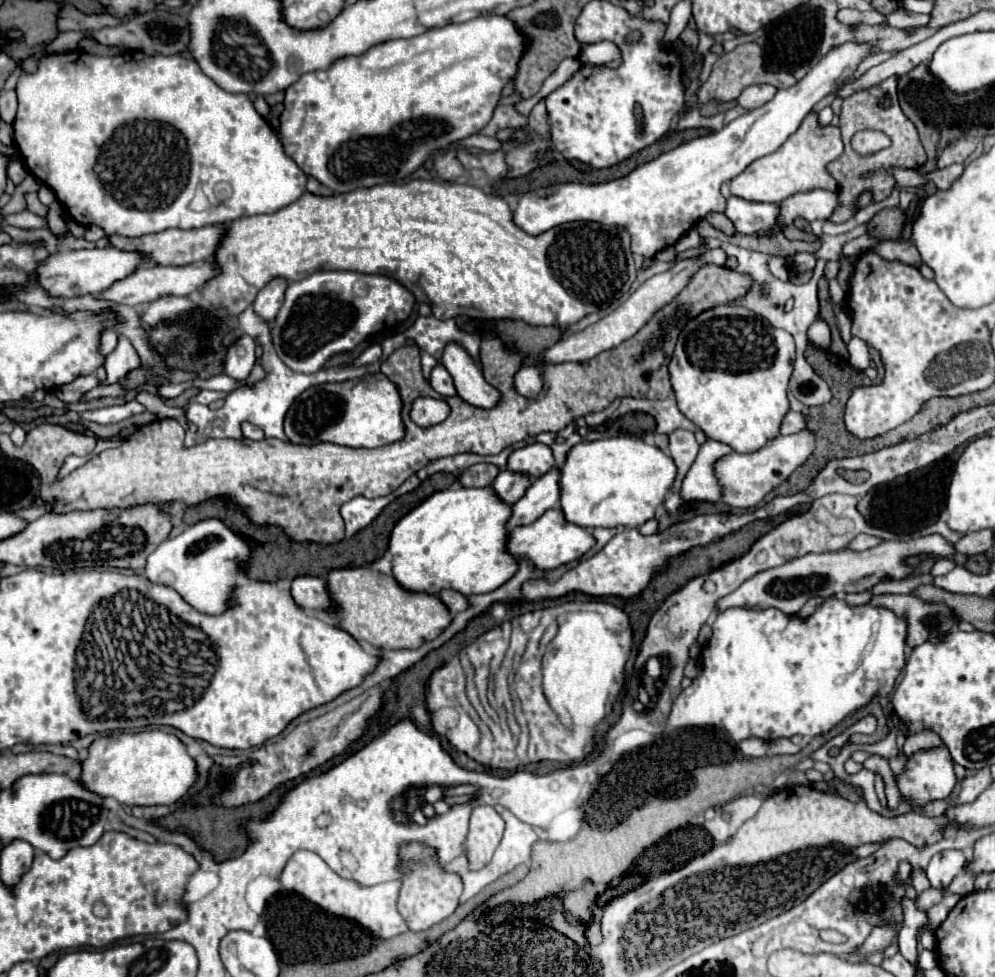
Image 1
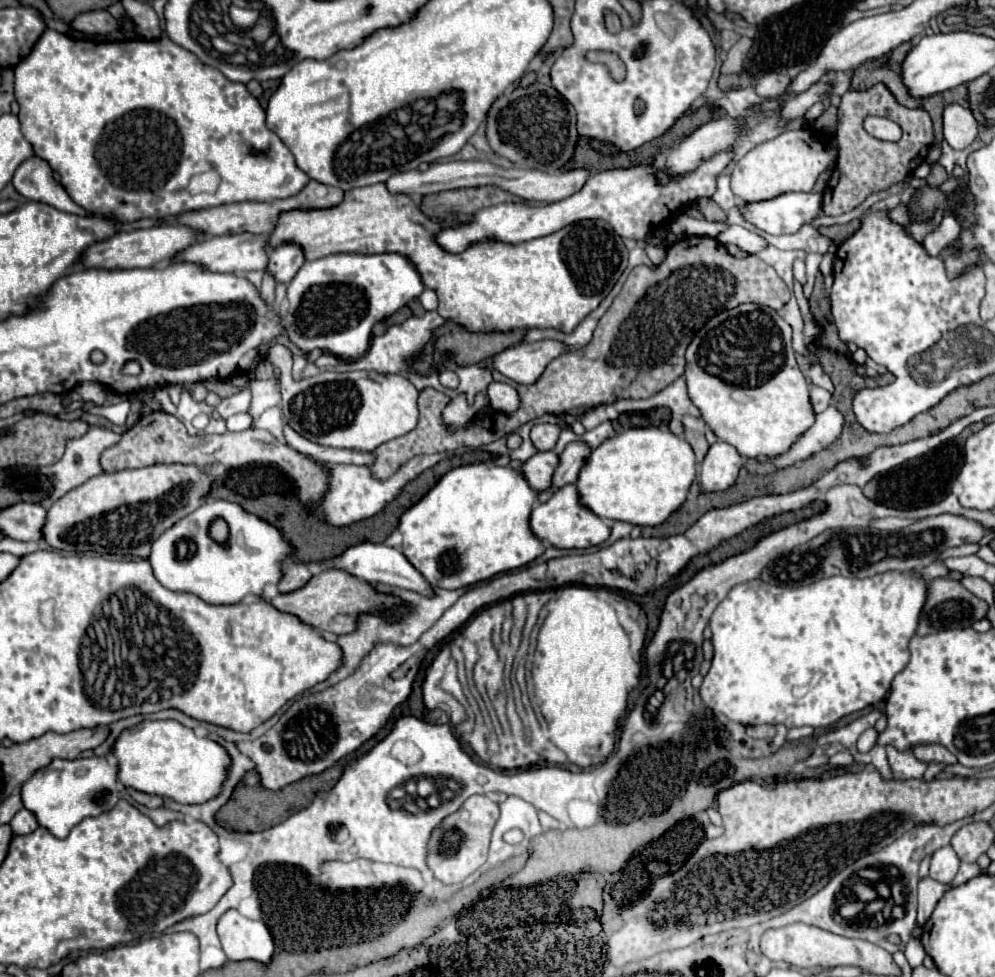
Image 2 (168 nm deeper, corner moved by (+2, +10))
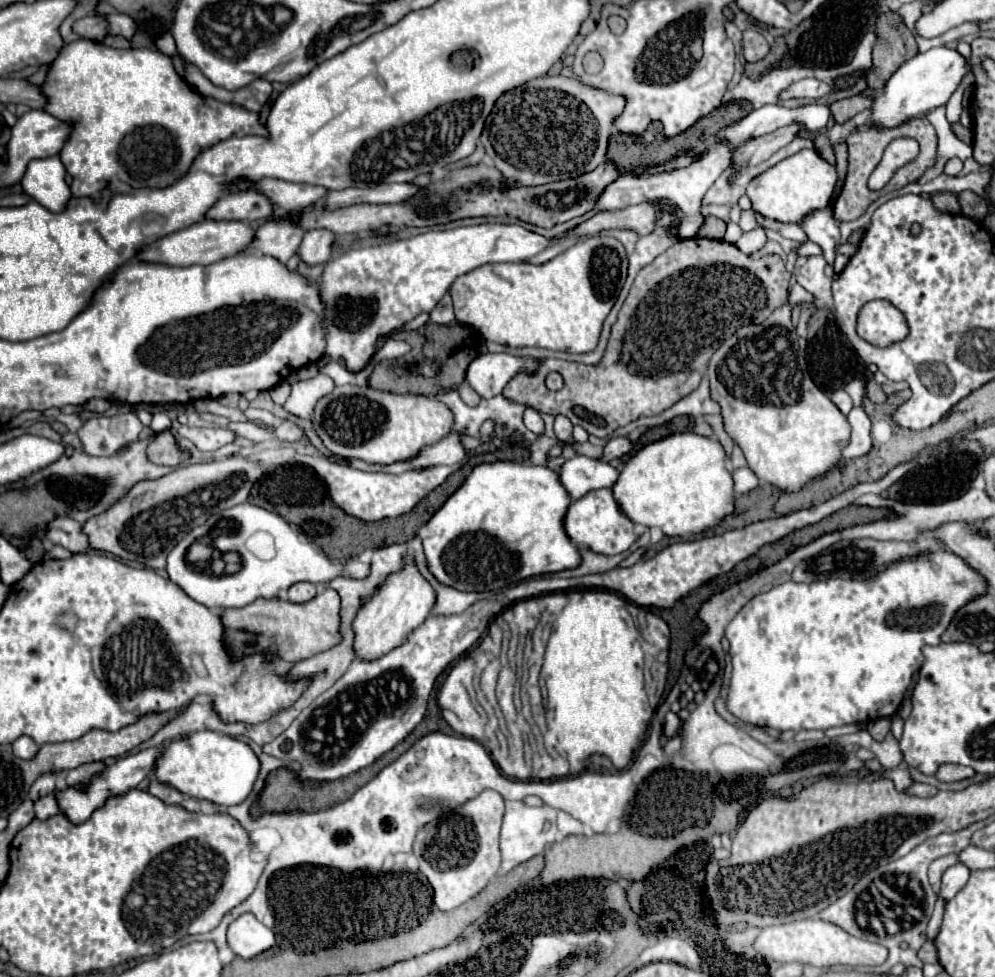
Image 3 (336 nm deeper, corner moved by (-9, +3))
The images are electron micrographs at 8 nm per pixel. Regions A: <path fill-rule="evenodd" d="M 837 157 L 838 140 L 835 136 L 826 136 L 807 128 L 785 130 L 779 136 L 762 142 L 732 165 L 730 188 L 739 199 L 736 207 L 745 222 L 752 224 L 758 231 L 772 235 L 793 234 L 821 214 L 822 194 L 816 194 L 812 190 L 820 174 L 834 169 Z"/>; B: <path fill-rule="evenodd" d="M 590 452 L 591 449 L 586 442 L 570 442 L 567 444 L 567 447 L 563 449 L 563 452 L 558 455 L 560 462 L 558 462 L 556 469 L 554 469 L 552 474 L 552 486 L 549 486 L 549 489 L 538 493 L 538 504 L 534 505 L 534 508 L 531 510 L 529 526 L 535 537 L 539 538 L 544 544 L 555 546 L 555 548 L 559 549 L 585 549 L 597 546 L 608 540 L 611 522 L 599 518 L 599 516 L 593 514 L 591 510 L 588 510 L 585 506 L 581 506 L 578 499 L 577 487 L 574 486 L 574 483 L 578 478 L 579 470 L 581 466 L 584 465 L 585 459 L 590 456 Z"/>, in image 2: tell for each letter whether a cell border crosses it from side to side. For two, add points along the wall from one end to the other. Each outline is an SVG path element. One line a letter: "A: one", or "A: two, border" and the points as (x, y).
A: two, border (812, 191), (791, 190), (779, 193), (769, 199), (758, 201), (742, 200), (739, 202)
B: two, border (573, 484), (563, 485), (545, 501), (538, 503)

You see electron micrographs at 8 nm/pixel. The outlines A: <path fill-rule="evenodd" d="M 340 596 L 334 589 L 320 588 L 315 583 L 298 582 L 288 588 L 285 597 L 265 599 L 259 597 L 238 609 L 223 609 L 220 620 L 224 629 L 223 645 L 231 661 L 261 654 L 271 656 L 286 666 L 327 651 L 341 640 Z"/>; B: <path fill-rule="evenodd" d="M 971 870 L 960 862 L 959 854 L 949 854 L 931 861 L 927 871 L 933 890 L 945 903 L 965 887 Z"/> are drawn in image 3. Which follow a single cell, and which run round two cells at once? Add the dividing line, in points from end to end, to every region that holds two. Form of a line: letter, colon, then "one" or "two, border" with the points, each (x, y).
A: two, border (319, 589), (310, 600), (304, 602), (292, 602), (285, 596)
B: two, border (960, 863), (953, 864), (941, 875), (938, 892)

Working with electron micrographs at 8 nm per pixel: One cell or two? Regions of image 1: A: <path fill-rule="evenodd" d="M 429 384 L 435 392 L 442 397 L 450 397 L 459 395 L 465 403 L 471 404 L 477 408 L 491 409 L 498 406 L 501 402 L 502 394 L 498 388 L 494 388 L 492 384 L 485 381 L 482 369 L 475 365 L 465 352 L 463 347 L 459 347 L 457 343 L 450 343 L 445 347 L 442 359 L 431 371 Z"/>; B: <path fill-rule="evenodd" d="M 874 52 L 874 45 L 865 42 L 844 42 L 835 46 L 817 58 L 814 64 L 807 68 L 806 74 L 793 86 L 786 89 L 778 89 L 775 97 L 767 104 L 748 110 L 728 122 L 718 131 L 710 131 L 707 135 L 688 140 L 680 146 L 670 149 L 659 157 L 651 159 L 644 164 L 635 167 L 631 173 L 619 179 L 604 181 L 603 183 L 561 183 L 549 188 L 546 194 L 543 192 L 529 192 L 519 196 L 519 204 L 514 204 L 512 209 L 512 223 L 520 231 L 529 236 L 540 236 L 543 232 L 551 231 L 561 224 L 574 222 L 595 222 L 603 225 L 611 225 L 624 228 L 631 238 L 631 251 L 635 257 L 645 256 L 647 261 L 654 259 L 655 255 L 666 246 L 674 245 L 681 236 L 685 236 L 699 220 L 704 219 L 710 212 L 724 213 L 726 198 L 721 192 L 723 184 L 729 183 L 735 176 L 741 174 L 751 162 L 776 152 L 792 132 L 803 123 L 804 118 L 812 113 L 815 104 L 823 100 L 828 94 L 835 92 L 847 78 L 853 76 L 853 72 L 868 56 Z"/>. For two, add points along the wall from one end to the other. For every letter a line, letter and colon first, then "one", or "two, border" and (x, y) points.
A: two, border (439, 363), (452, 377), (457, 394)
B: one

